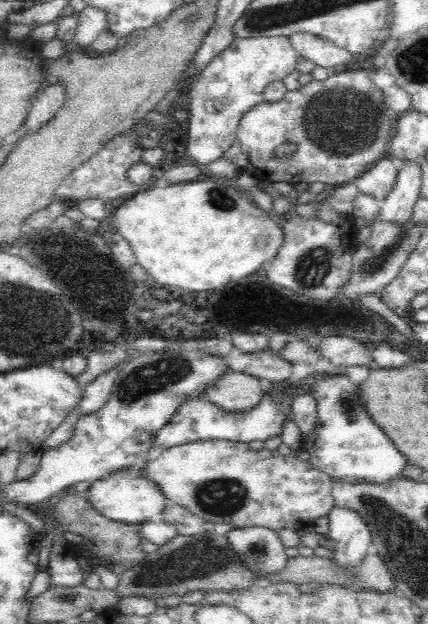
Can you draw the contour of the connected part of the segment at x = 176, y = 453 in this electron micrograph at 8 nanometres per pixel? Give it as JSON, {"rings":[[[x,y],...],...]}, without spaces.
{"rings":[[[227,440],[189,442],[161,451],[157,458],[145,461],[140,468],[142,476],[155,484],[167,503],[182,506],[209,522],[231,522],[236,528],[263,526],[274,531],[278,528],[301,531],[334,508],[330,478],[310,462],[297,460],[295,455],[283,457],[266,449],[253,451],[247,444]]]}

